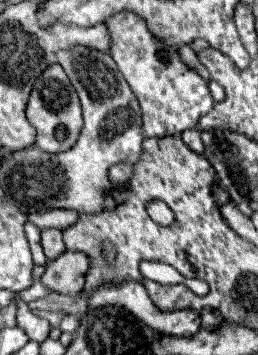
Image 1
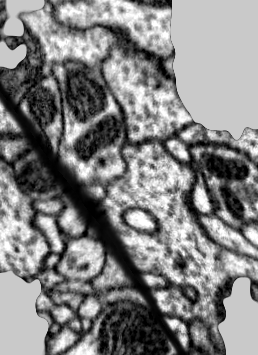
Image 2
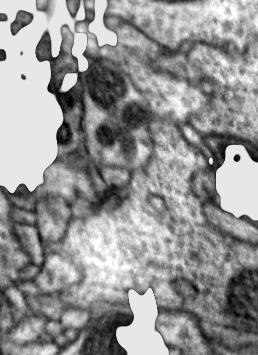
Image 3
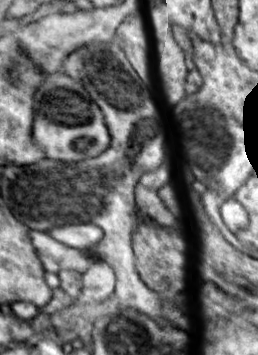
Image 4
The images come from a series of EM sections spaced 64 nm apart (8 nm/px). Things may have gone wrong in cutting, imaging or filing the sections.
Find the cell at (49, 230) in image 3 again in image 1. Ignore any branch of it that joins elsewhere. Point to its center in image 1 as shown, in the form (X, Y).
(53, 244)

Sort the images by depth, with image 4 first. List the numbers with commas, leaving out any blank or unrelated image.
4, 1, 2, 3

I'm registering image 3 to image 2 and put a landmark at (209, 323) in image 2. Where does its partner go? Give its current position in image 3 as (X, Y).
(221, 315)

